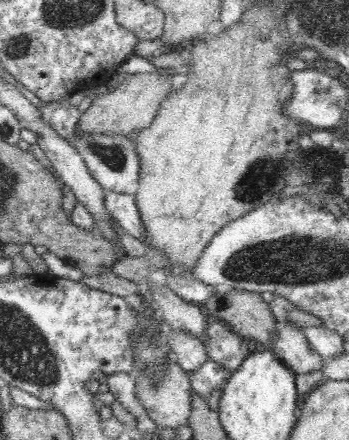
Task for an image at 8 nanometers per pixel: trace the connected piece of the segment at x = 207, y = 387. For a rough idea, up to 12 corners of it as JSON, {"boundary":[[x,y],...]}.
{"boundary":[[206,361],[190,373],[191,389],[204,400],[223,388],[230,372]]}

